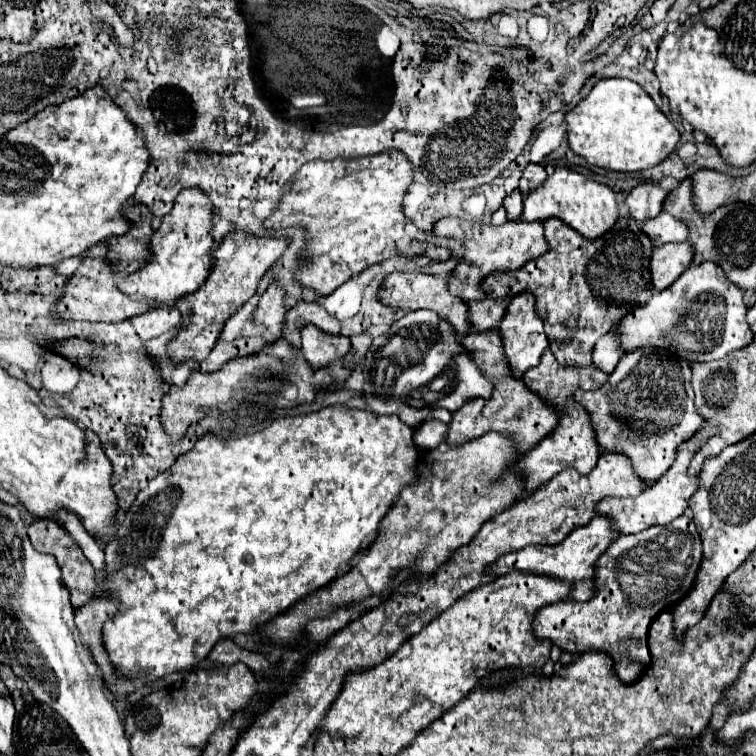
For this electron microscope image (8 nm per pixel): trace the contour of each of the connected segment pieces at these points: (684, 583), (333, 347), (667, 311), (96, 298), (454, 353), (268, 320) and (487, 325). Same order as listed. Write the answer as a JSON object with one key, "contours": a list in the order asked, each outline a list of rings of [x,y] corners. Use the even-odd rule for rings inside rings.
{"contours":[[[[680,515],[672,523],[660,527],[654,525],[646,531],[634,535],[620,535],[612,547],[600,555],[596,561],[596,593],[590,601],[576,603],[576,601],[560,601],[554,605],[546,605],[534,617],[534,637],[538,641],[548,639],[552,645],[560,647],[570,655],[580,655],[586,651],[602,651],[612,657],[612,667],[622,683],[636,681],[644,669],[650,665],[650,651],[648,651],[648,627],[658,613],[664,609],[672,609],[692,587],[698,567],[702,561],[702,541],[698,529],[692,519]]],[[[314,325],[302,329],[302,355],[312,369],[324,369],[350,351],[350,339],[340,335],[326,335]]],[[[702,263],[690,265],[668,289],[654,293],[650,301],[626,313],[612,331],[620,337],[624,353],[640,347],[658,347],[686,361],[716,361],[752,341],[754,333],[746,323],[746,313],[742,291],[728,281],[718,265]]],[[[100,247],[90,249],[84,255],[82,265],[74,271],[74,275],[68,279],[68,285],[64,287],[64,293],[58,297],[58,303],[52,311],[52,315],[64,319],[64,321],[124,321],[134,315],[146,313],[152,309],[152,305],[144,305],[138,301],[132,301],[126,293],[116,289],[116,279],[118,275],[110,269],[104,251],[100,253]]],[[[412,311],[412,313],[406,313],[404,317],[400,317],[398,321],[394,321],[384,337],[378,337],[372,341],[372,345],[366,353],[366,363],[364,363],[362,373],[366,377],[366,385],[362,387],[362,397],[366,401],[366,409],[376,415],[396,415],[396,417],[400,417],[400,421],[404,421],[412,429],[422,425],[428,419],[430,411],[436,407],[444,407],[454,413],[472,397],[490,397],[490,393],[492,393],[492,383],[482,375],[478,365],[472,361],[472,357],[462,349],[452,325],[442,321],[432,311]],[[412,327],[426,327],[426,331],[428,331],[426,349],[428,351],[422,355],[420,363],[408,365],[402,373],[394,375],[390,389],[386,389],[388,395],[382,393],[384,385],[380,385],[378,393],[376,393],[370,371],[374,369],[376,363],[380,363],[380,345],[384,341],[390,341],[390,337],[394,337],[396,333],[400,333],[404,329],[412,329]]],[[[272,283],[262,295],[260,295],[260,303],[256,307],[256,321],[266,325],[268,331],[280,339],[282,335],[282,323],[284,323],[284,315],[286,315],[286,297],[284,297],[284,291]]],[[[480,299],[480,301],[468,301],[468,313],[474,331],[490,331],[496,329],[500,319],[504,317],[506,305],[496,299]]]]}

